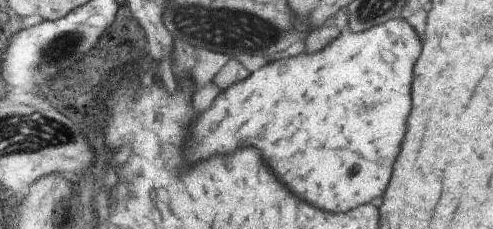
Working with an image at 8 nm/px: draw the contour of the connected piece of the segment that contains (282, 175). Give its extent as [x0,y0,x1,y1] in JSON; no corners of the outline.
[185,19,421,212]

